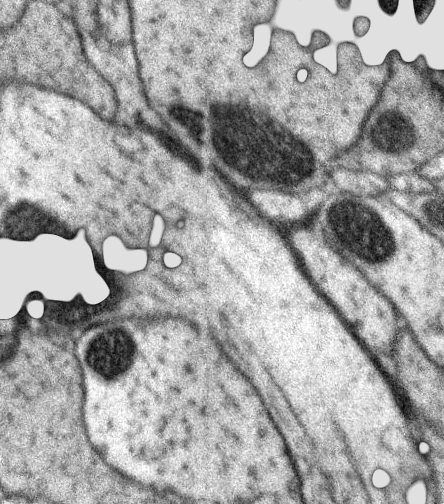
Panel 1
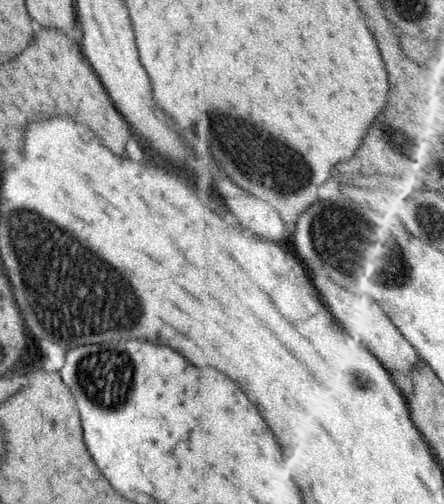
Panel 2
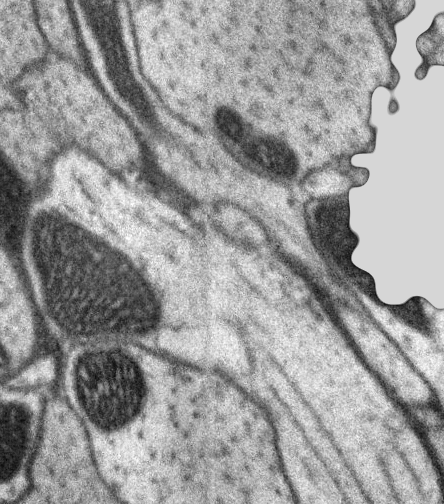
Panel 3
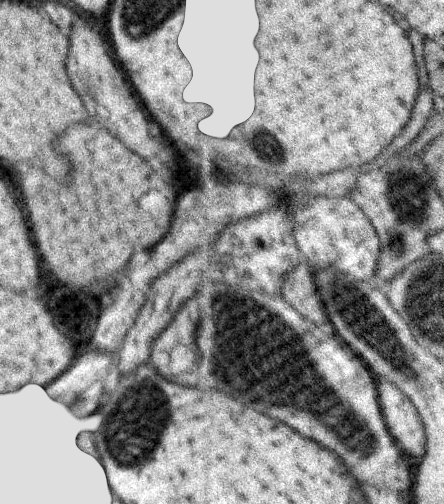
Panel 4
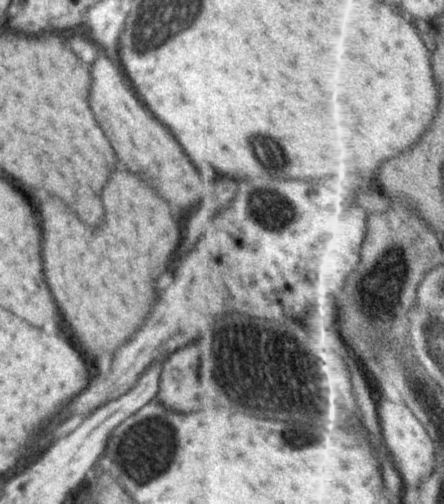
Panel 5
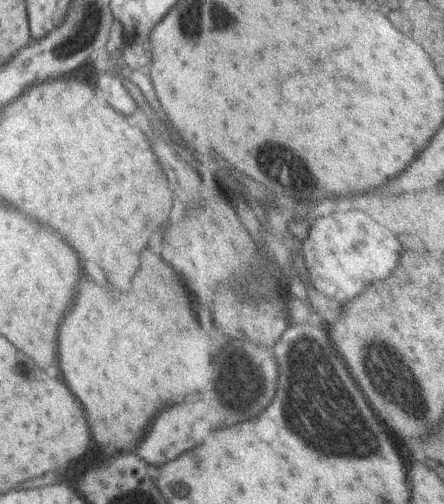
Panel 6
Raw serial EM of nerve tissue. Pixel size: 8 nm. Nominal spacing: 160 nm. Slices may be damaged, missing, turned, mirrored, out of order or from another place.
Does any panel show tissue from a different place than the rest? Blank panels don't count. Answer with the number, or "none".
none

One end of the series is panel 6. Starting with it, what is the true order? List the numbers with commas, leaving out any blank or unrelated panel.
6, 5, 4, 3, 2, 1

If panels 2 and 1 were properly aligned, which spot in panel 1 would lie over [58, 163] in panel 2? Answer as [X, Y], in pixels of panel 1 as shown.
[60, 158]

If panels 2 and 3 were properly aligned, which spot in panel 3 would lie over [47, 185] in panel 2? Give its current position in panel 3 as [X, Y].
[49, 180]

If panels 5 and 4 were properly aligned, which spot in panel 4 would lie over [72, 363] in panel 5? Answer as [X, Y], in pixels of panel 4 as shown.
[72, 359]

